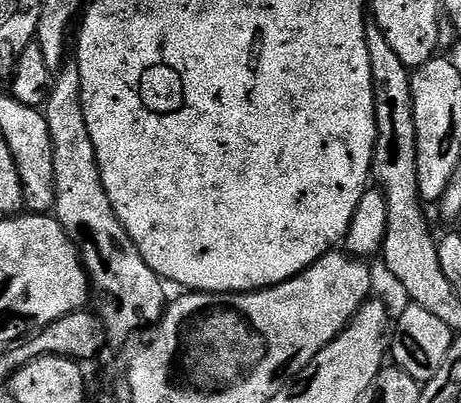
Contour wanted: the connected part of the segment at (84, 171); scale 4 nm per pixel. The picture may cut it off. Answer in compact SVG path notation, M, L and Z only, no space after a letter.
M66 62L56 72L43 110L47 129L51 129L55 157L55 218L63 225L67 237L71 237L85 263L91 288L91 307L104 325L106 336L110 340L125 339L135 334L141 322L152 317L153 311L164 312L167 306L166 284L149 268L147 261L143 261L127 229L123 229L119 217L115 217L111 201L107 201L107 189L103 189L95 145L91 145L91 133L87 133L87 120L83 118L81 82L76 62Z

